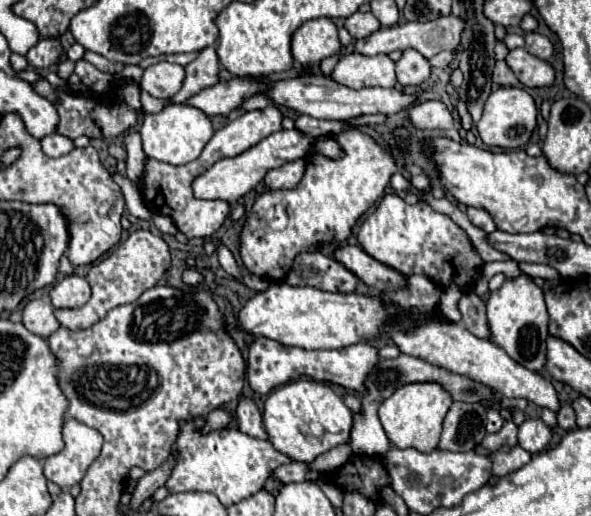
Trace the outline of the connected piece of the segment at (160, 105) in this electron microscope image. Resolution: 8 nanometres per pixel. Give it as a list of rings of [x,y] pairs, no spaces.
[[[141,92],[141,102],[143,102],[143,110],[147,112],[147,114],[157,114],[157,112],[161,112],[165,106],[169,106],[171,104],[171,98],[153,98],[153,96],[149,96],[147,92]]]

